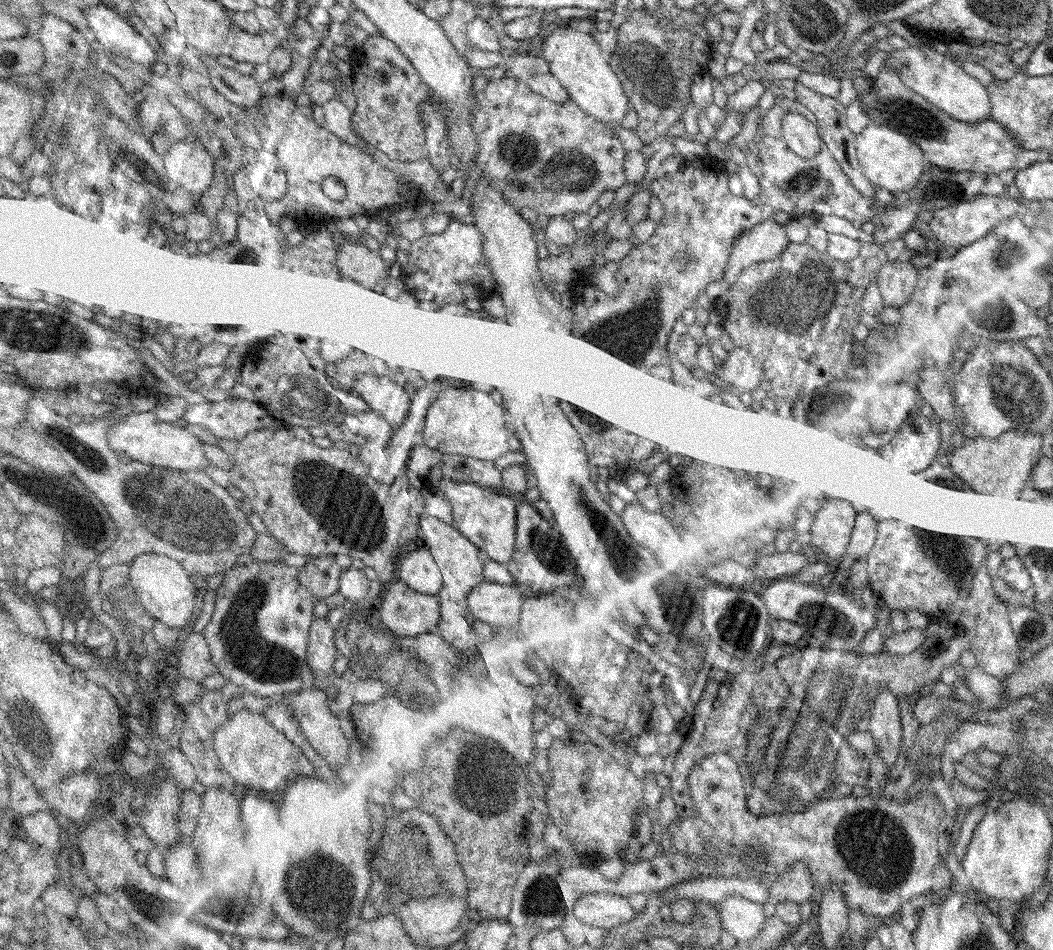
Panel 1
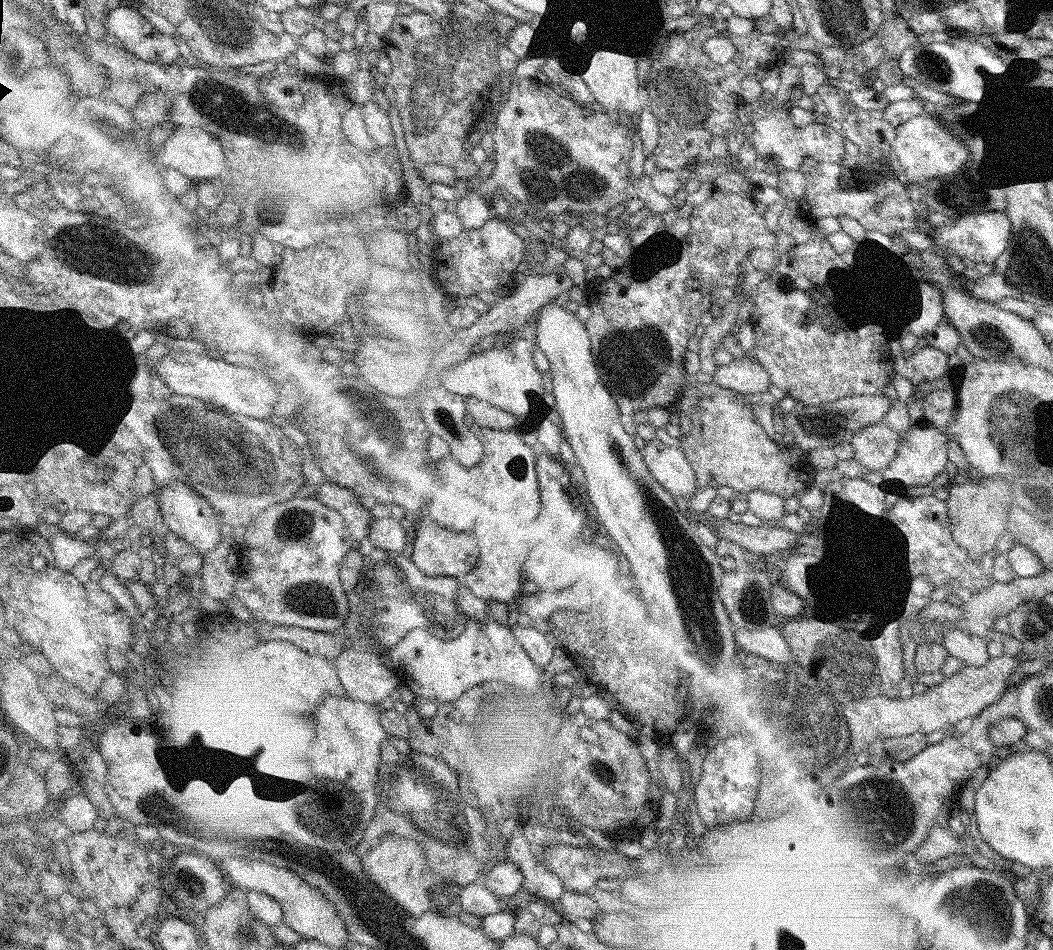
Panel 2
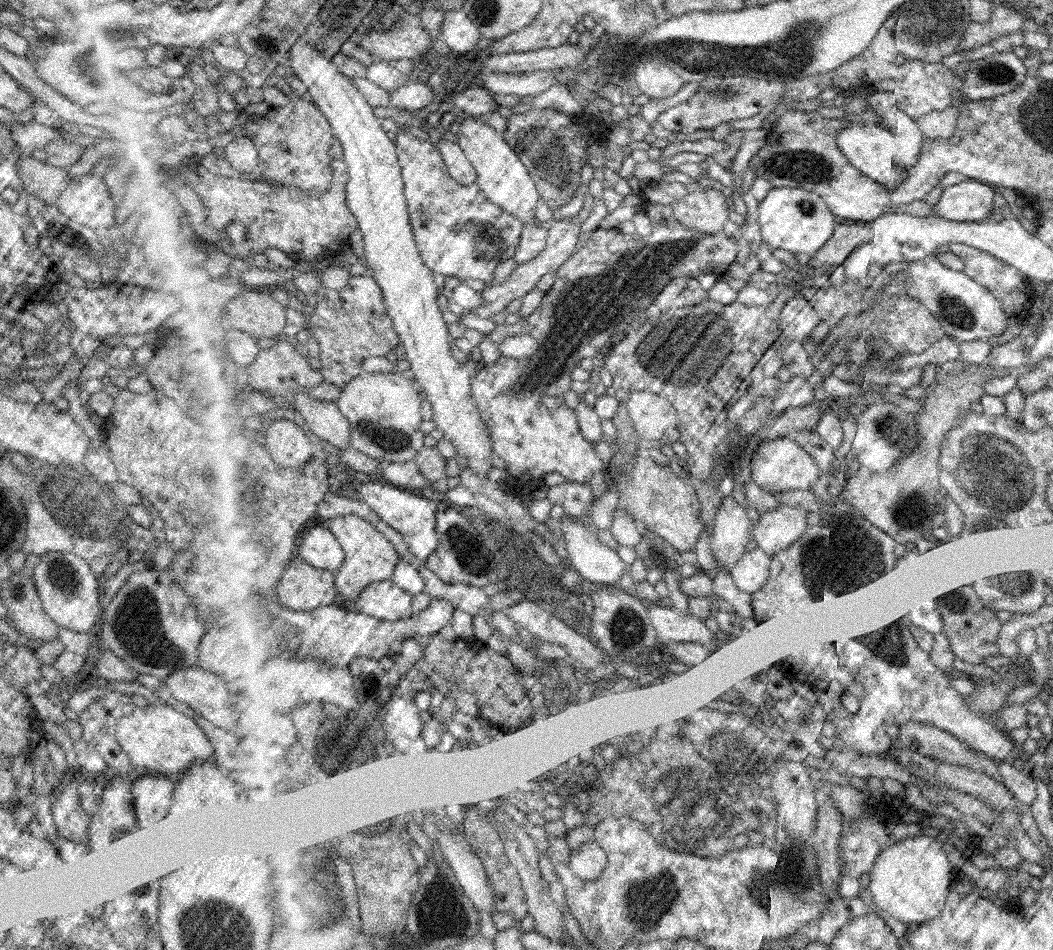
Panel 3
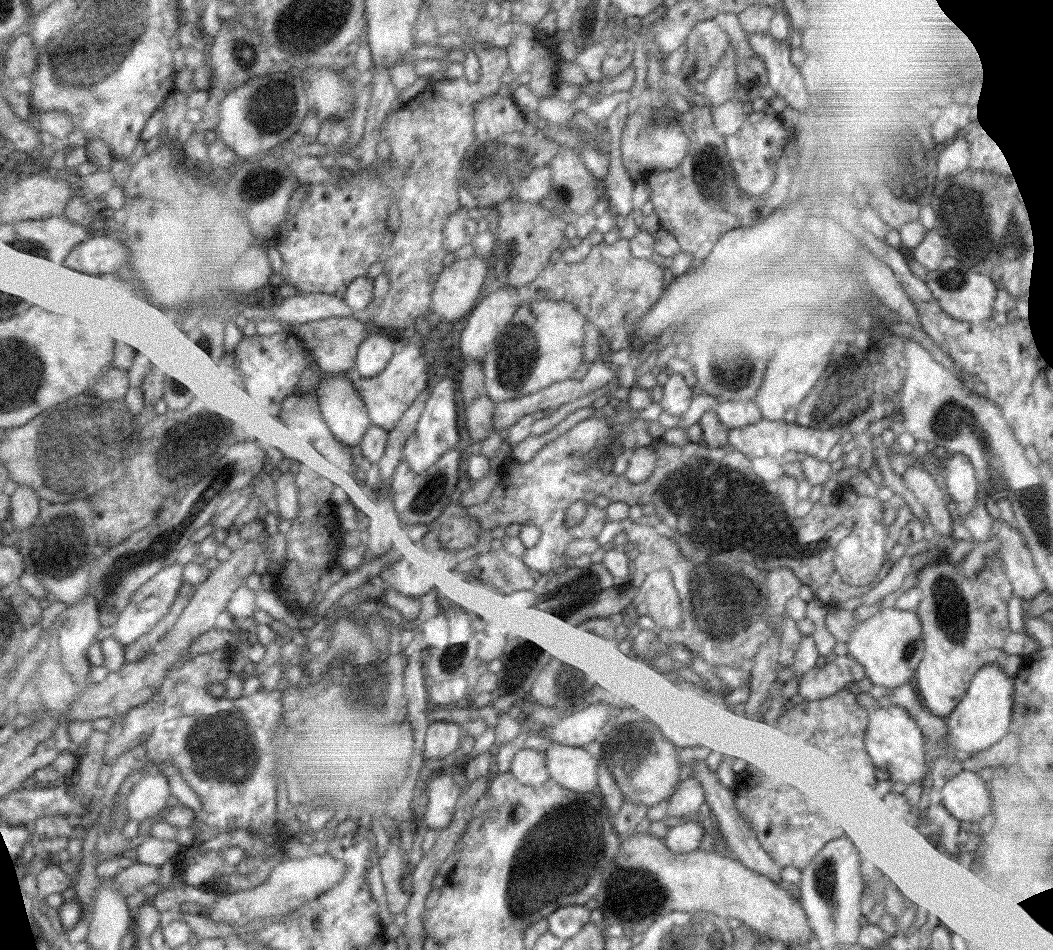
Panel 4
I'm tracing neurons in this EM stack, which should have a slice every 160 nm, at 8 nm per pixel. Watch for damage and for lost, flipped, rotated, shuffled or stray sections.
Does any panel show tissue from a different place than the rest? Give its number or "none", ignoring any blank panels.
none

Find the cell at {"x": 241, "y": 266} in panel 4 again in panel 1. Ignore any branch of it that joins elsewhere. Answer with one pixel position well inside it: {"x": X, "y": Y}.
{"x": 321, "y": 654}

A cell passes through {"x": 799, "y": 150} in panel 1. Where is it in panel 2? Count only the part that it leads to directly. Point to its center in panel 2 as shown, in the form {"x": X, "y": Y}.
{"x": 777, "y": 139}

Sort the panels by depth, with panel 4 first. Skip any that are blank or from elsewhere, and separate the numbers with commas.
4, 3, 1, 2

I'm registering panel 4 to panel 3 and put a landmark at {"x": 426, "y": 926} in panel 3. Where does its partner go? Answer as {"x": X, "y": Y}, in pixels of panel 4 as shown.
{"x": 90, "y": 561}

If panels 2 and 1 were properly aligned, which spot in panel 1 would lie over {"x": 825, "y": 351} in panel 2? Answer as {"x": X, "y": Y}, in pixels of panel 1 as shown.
{"x": 799, "y": 339}

